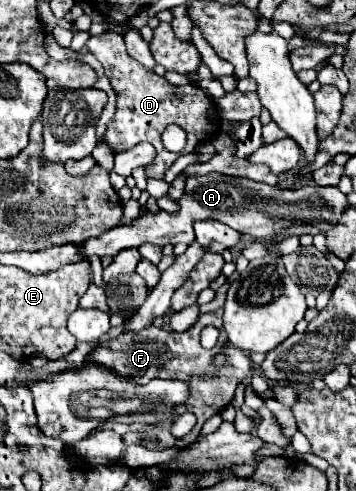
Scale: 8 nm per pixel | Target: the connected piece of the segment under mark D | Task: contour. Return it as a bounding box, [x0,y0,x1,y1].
[87,32,219,180]

